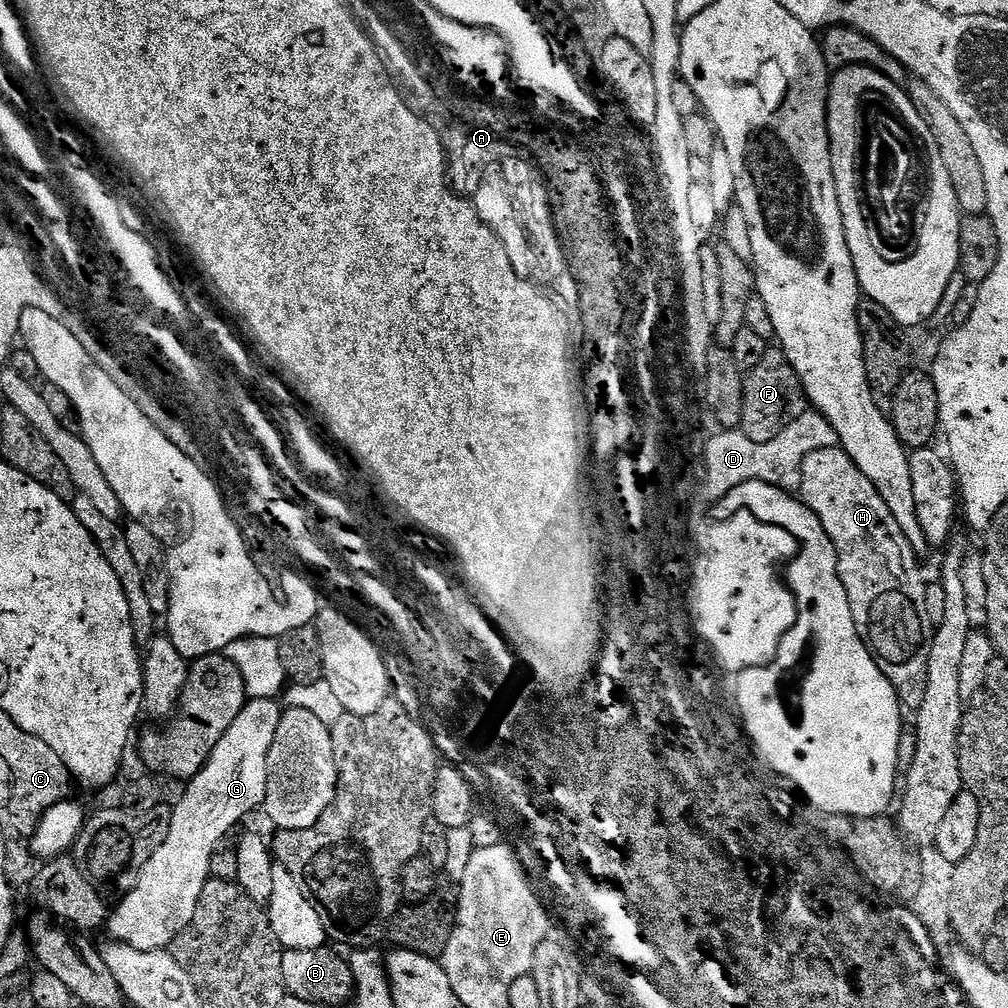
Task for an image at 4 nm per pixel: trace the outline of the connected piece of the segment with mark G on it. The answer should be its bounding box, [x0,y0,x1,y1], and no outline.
[106,698,282,952]

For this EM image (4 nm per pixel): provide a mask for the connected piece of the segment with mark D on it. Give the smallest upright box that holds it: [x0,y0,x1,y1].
[704,410,840,502]

